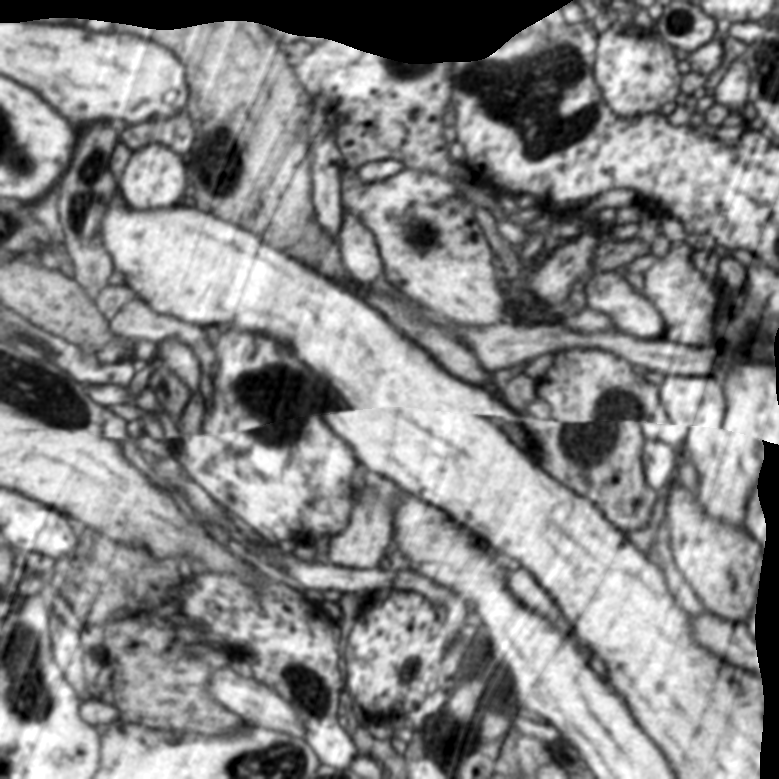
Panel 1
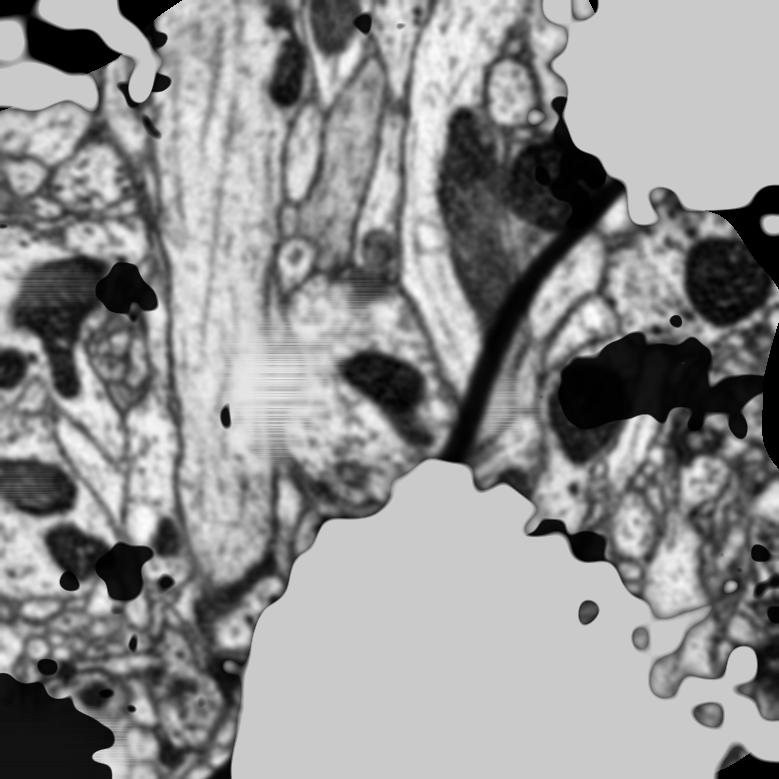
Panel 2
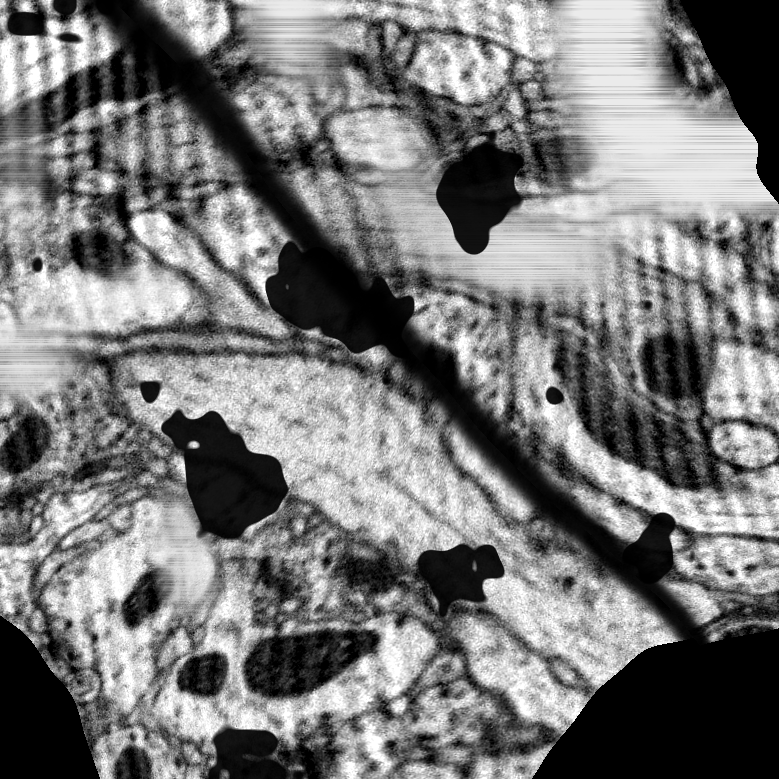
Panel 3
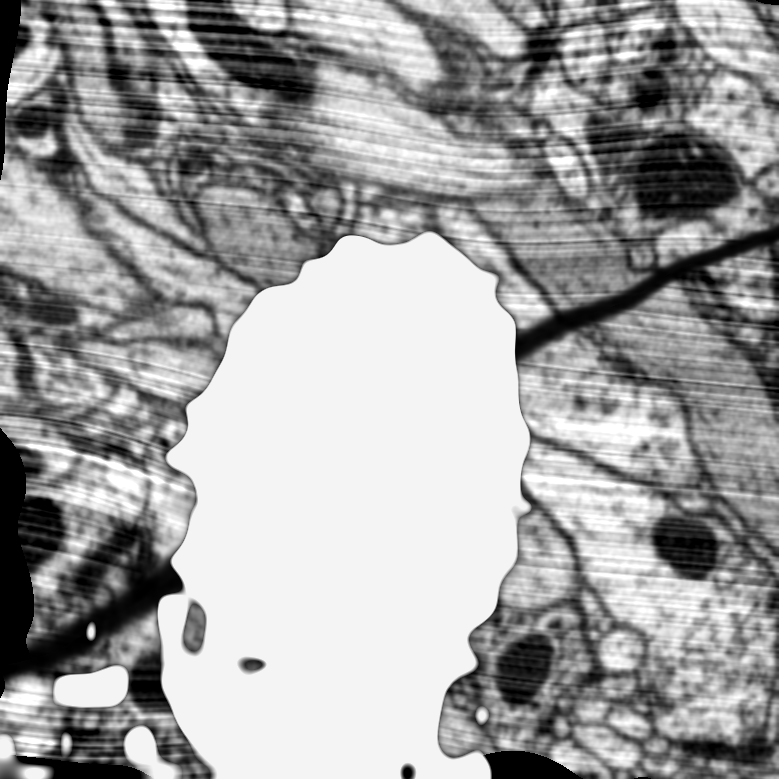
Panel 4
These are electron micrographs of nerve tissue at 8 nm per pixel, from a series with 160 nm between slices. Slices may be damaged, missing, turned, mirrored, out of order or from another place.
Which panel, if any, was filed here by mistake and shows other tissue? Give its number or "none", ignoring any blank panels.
none

